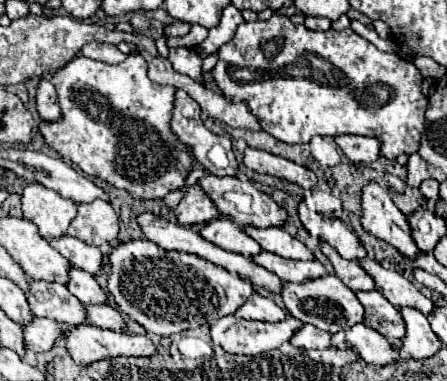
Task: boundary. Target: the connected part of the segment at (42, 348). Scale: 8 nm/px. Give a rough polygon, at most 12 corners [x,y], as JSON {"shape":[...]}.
{"shape":[[33,318],[23,326],[25,344],[33,352],[49,352],[65,338],[61,324]]}

